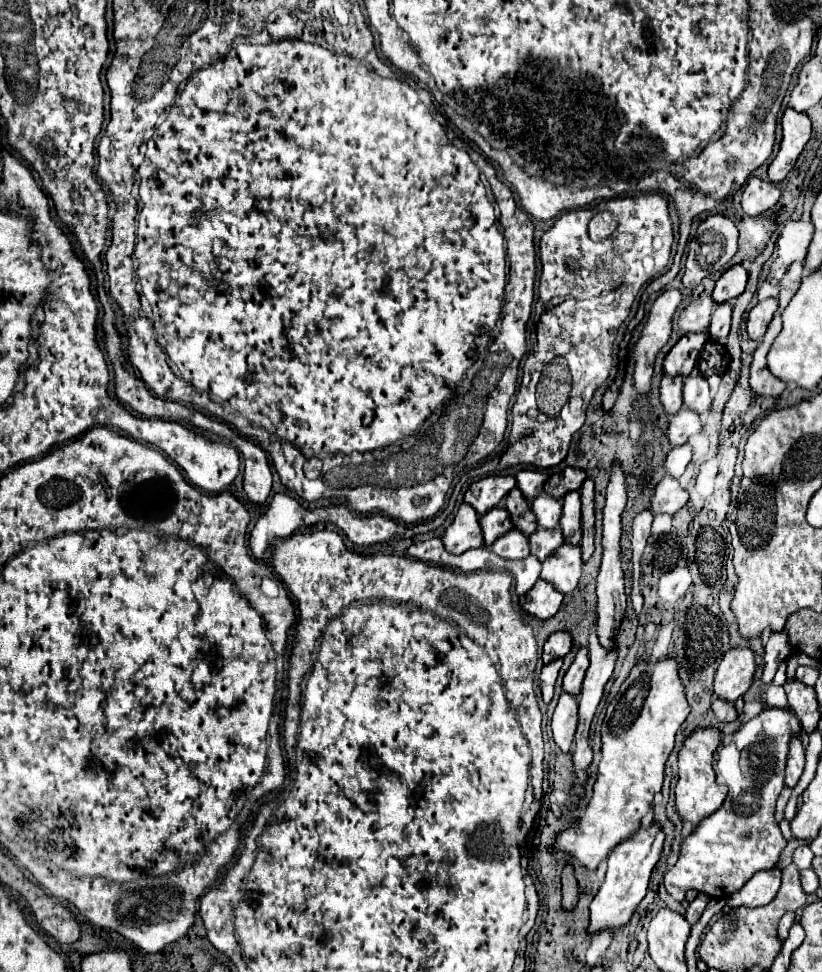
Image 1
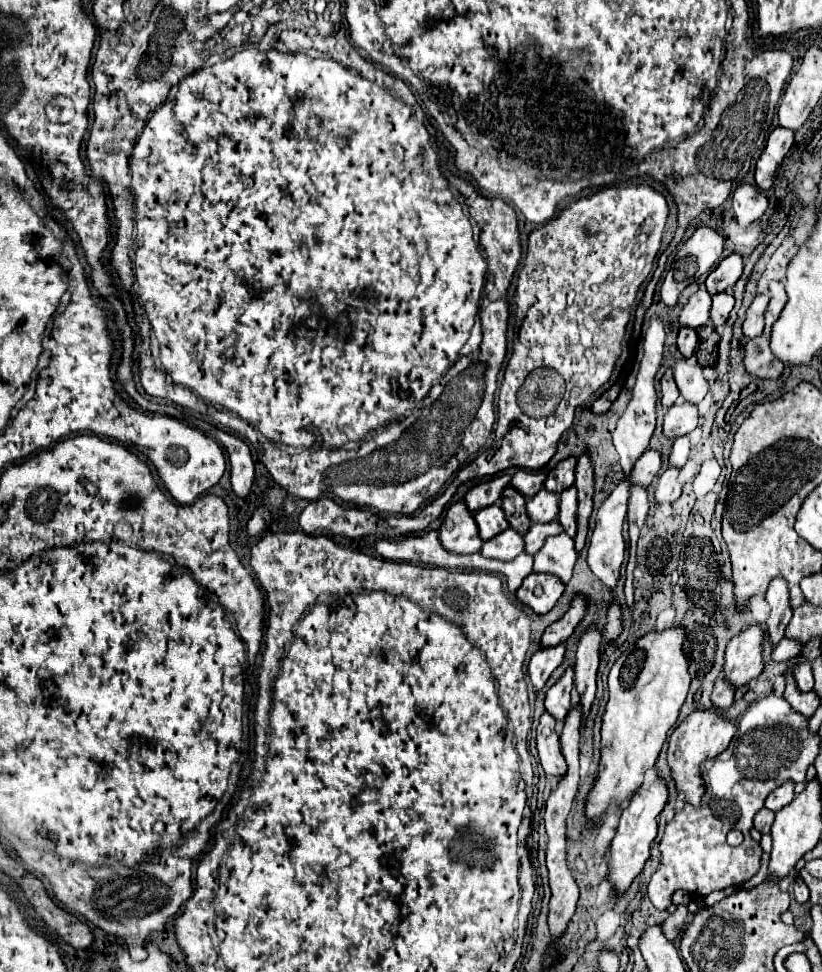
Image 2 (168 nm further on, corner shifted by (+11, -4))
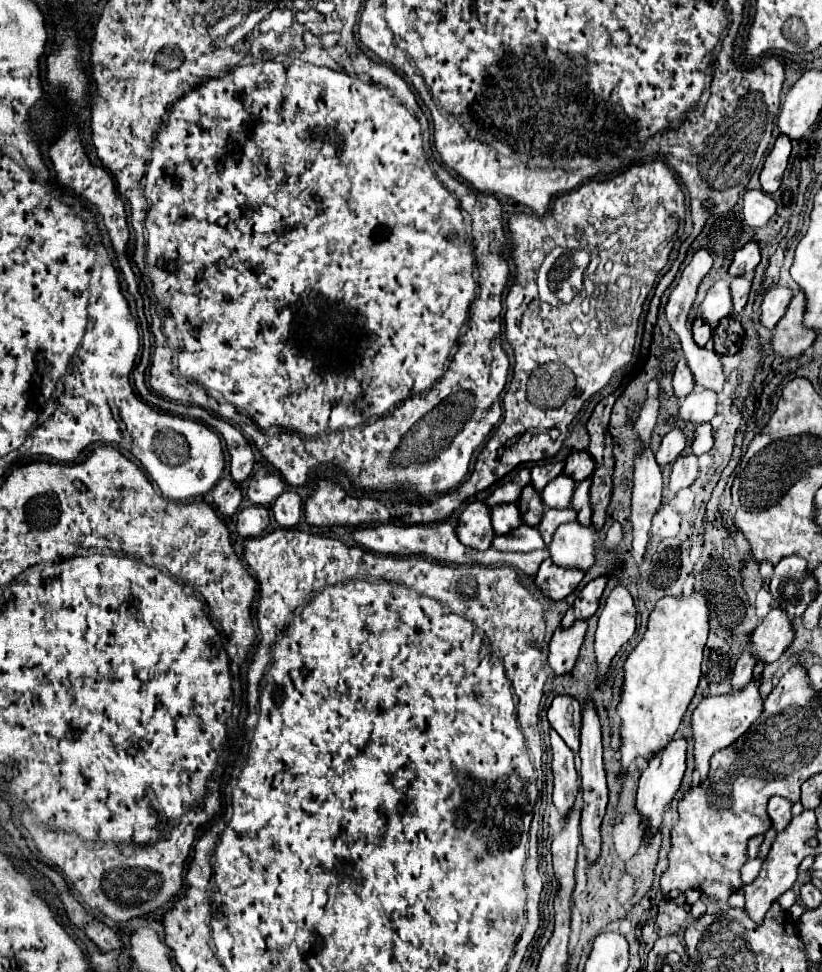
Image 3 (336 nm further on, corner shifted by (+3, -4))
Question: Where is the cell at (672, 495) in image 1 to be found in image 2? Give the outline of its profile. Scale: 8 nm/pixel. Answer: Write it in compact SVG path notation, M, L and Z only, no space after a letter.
M669 466L661 476L659 476L659 484L655 490L655 500L657 502L675 502L681 496L681 484L677 480L679 468Z

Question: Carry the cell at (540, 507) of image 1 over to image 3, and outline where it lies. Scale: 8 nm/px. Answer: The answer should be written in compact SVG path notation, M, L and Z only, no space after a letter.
M559 474L559 476L557 476L553 482L549 482L549 484L545 486L545 490L541 492L541 498L543 498L545 508L569 508L573 490L575 490L575 482L573 482L569 476Z

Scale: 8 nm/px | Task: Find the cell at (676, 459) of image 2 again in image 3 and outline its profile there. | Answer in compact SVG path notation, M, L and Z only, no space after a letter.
M705 422L701 426L695 428L693 432L693 442L691 442L691 452L695 456L701 456L705 452L709 452L713 446L713 434L711 434L711 424Z

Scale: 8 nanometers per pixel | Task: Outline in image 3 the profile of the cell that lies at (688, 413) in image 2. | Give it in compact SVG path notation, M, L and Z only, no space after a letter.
M693 390L687 398L681 400L679 404L679 412L677 418L691 422L691 424L703 424L703 422L711 422L711 418L715 416L715 402L717 396L711 390Z

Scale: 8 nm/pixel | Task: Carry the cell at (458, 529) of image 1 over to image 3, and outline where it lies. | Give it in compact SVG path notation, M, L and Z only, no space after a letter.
M479 500L469 502L459 516L455 532L465 546L475 550L487 550L495 538L489 508Z

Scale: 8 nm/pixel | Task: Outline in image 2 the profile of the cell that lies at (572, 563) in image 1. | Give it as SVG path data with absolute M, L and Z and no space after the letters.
M565 532L557 536L549 536L545 540L545 546L535 554L535 572L547 572L559 576L563 582L569 582L573 566L577 562L577 550L571 536L565 536Z

